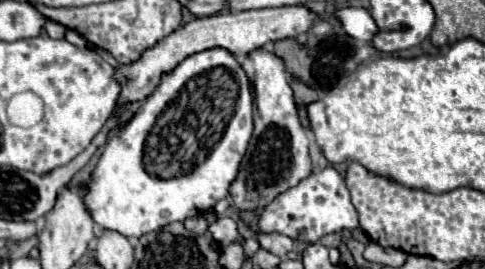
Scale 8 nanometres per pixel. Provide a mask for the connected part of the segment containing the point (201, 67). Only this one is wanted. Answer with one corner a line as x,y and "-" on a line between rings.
209,48
209,50
203,50
203,52
195,52
195,54
187,56
183,62
179,62
171,72
165,72
161,76
159,86
141,104
141,108
135,112
135,116
129,122
125,122
123,126
119,126
119,132
113,132
109,136
107,146
105,146
93,174
91,174
91,180
87,182
85,204
87,204
93,220
101,228
121,232
127,238
131,238
131,236
139,238
145,232
155,232
157,228
163,228
163,226
167,226
171,222
183,222
183,220
187,220
191,216
201,216
201,214
209,212
219,200
229,198
229,186
239,174
239,166
241,166
241,160
243,160
243,156
247,152
247,144
251,140
251,134
253,134
253,92
251,92
251,82
249,82
245,70
241,68
241,64
237,62
237,58
225,48

